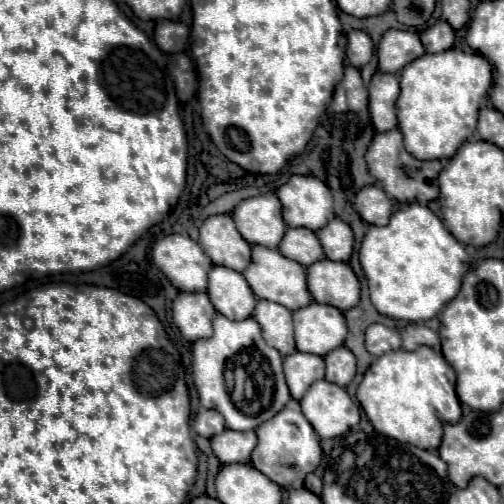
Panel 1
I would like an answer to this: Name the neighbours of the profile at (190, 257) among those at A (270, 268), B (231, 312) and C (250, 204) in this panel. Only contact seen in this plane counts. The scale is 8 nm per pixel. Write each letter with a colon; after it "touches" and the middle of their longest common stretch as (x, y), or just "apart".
A: apart
B: touches (207, 276)
C: apart

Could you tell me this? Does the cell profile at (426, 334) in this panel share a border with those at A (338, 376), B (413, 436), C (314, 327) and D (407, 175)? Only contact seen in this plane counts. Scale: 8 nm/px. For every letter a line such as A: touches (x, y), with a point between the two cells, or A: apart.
A: apart
B: touches (422, 345)
C: apart
D: apart

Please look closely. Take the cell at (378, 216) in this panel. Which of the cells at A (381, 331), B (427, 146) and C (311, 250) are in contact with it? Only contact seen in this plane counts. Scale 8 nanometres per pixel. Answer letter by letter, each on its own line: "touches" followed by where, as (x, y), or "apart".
A: apart
B: apart
C: apart

